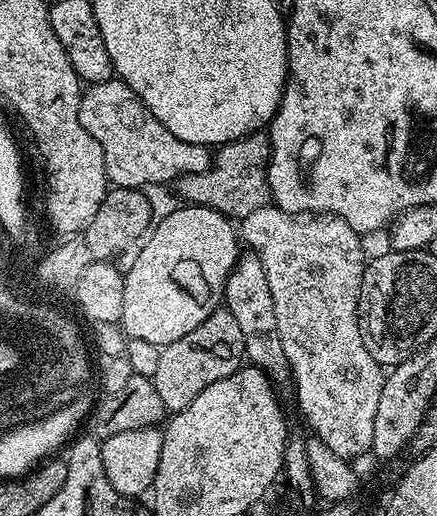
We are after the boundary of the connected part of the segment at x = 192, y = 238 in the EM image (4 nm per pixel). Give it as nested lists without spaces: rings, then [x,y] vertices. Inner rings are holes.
[[[180,204],[177,210],[170,211],[159,222],[160,219],[151,227],[150,233],[135,251],[136,259],[129,264],[128,270],[126,266],[123,271],[122,316],[119,324],[128,338],[146,340],[163,348],[174,340],[182,340],[186,332],[194,332],[194,328],[198,328],[206,316],[221,309],[226,282],[242,253],[242,242],[237,227],[230,219],[209,206]]]

